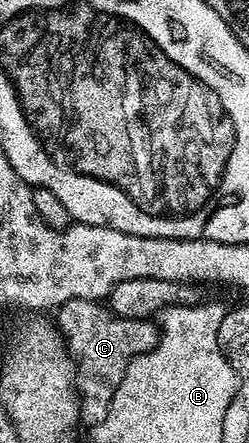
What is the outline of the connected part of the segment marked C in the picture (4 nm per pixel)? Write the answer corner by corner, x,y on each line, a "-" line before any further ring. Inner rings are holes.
68,299
68,303
59,305
56,324
76,366
81,424
93,427
104,423
104,415
108,415
112,395
116,395
116,387
120,387
120,379
124,379
126,364
133,357
139,357
141,353
156,347
160,336
159,326
150,319
137,321
115,317
105,304
88,299

